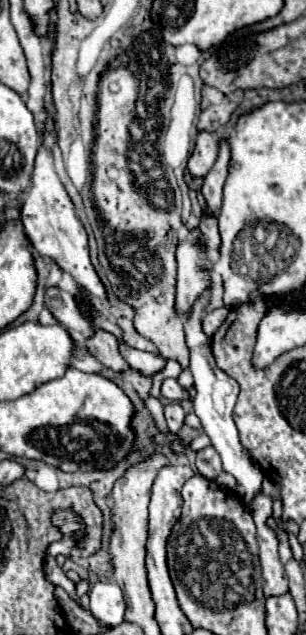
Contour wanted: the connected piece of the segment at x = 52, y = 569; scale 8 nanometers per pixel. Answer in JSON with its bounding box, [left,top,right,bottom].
[43,553,81,605]

